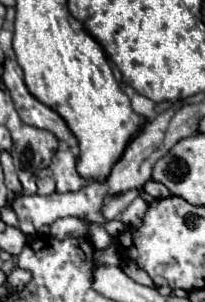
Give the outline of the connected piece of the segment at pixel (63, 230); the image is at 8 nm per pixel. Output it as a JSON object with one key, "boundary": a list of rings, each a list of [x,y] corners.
{"boundary":[[[68,217],[68,219],[56,221],[56,225],[52,225],[50,229],[52,229],[52,237],[58,237],[58,239],[86,237],[86,233],[88,233],[88,227],[78,217]]]}

